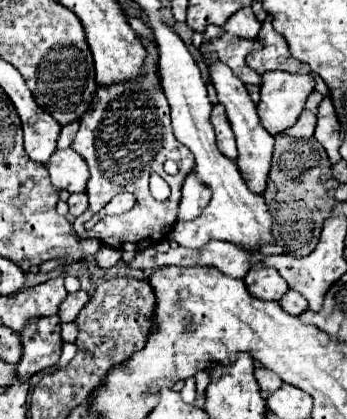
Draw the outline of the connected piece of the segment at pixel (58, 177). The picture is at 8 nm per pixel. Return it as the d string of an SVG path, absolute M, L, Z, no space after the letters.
M72 147L56 151L48 161L50 181L56 189L66 189L68 193L84 191L88 181L88 165L82 161Z

